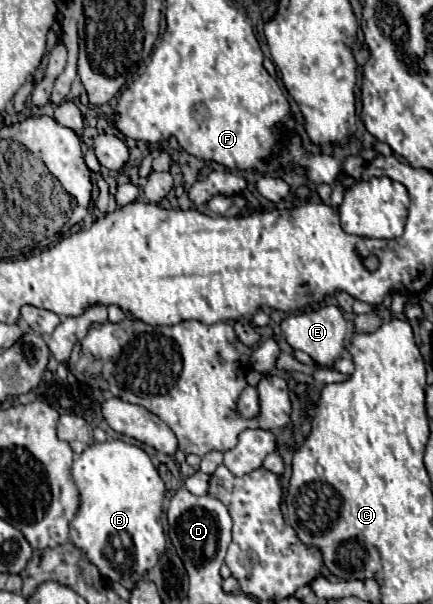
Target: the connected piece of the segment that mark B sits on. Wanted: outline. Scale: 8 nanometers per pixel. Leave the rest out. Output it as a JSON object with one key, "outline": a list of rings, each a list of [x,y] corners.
{"outline":[[[106,440],[90,444],[80,456],[76,456],[72,476],[80,490],[80,510],[70,524],[72,542],[90,558],[92,564],[98,566],[102,576],[108,580],[120,580],[130,588],[130,584],[134,584],[138,576],[144,576],[166,550],[166,535],[161,524],[164,482],[158,476],[158,470],[142,448],[122,440]]]}

